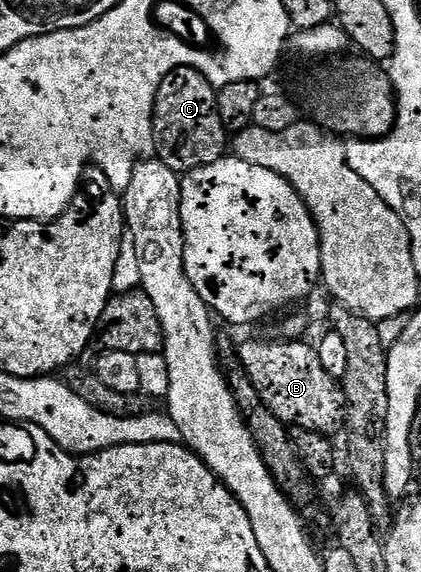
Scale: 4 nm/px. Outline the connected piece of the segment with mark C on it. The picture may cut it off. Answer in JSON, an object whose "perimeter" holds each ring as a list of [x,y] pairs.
{"perimeter":[[[184,65],[165,75],[157,91],[151,132],[153,153],[177,174],[186,175],[197,167],[219,161],[228,152],[229,134],[221,123],[221,115],[217,115],[216,92],[204,73]]]}

